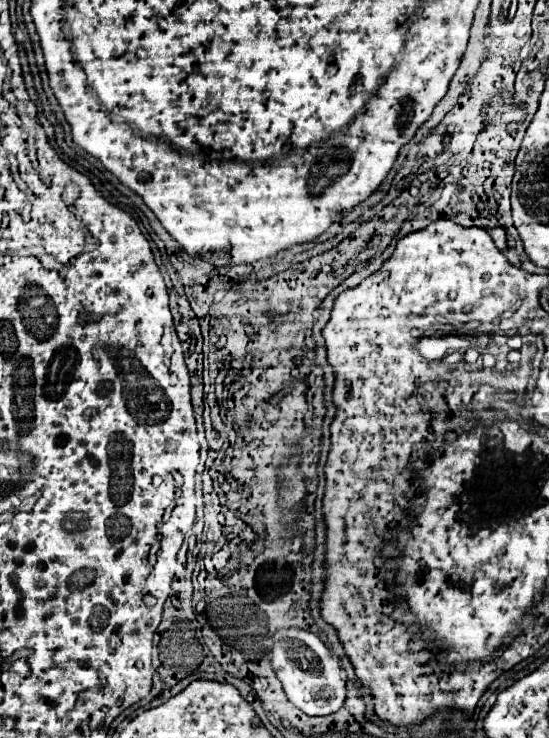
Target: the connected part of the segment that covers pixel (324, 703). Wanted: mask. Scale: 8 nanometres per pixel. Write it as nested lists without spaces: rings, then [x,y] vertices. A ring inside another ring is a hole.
[[[281,628],[271,634],[271,640],[271,666],[281,680],[289,702],[293,702],[309,716],[325,716],[337,712],[345,700],[345,680],[341,678],[339,660],[329,654],[321,638],[309,630]]]

